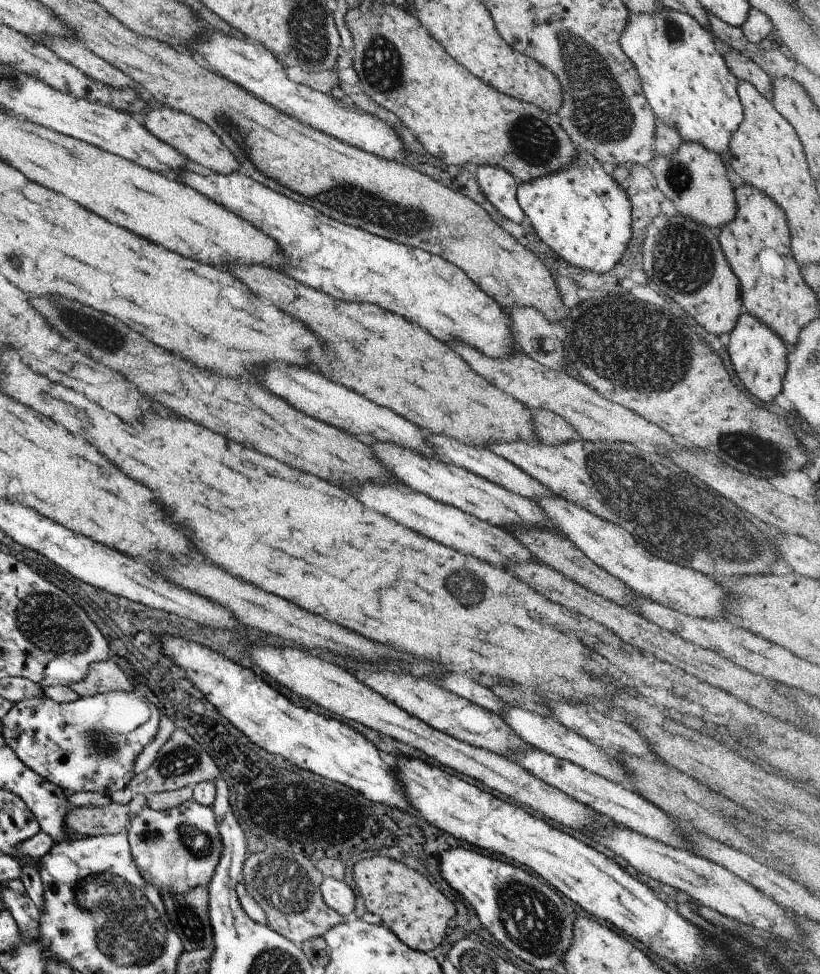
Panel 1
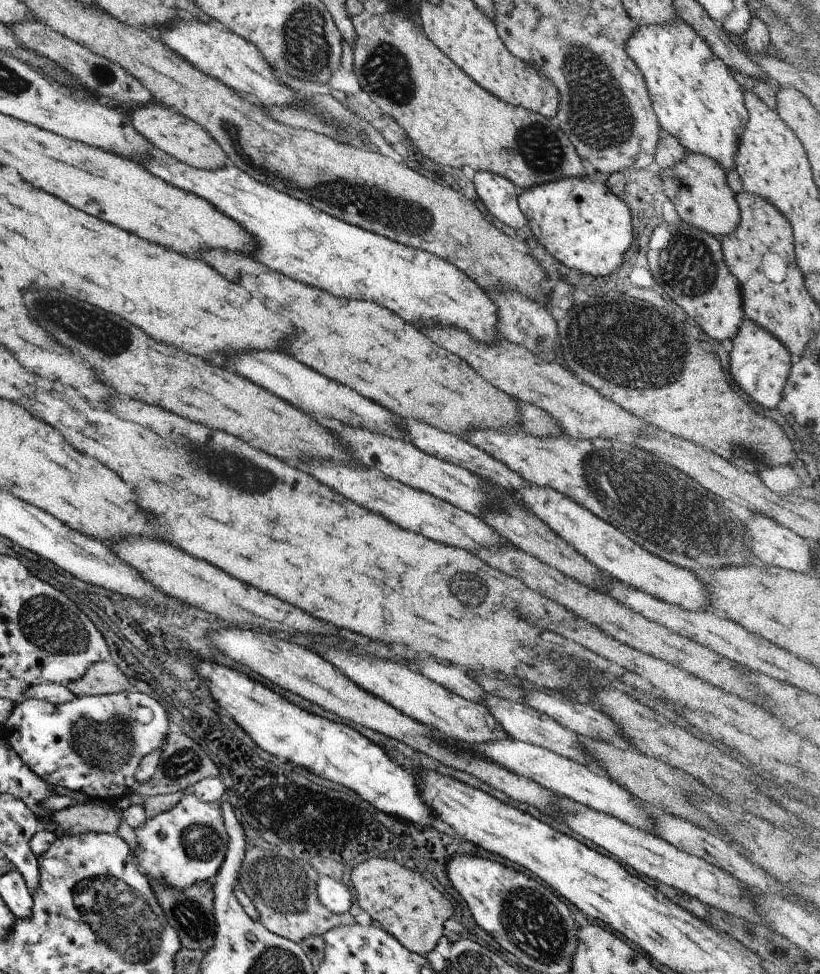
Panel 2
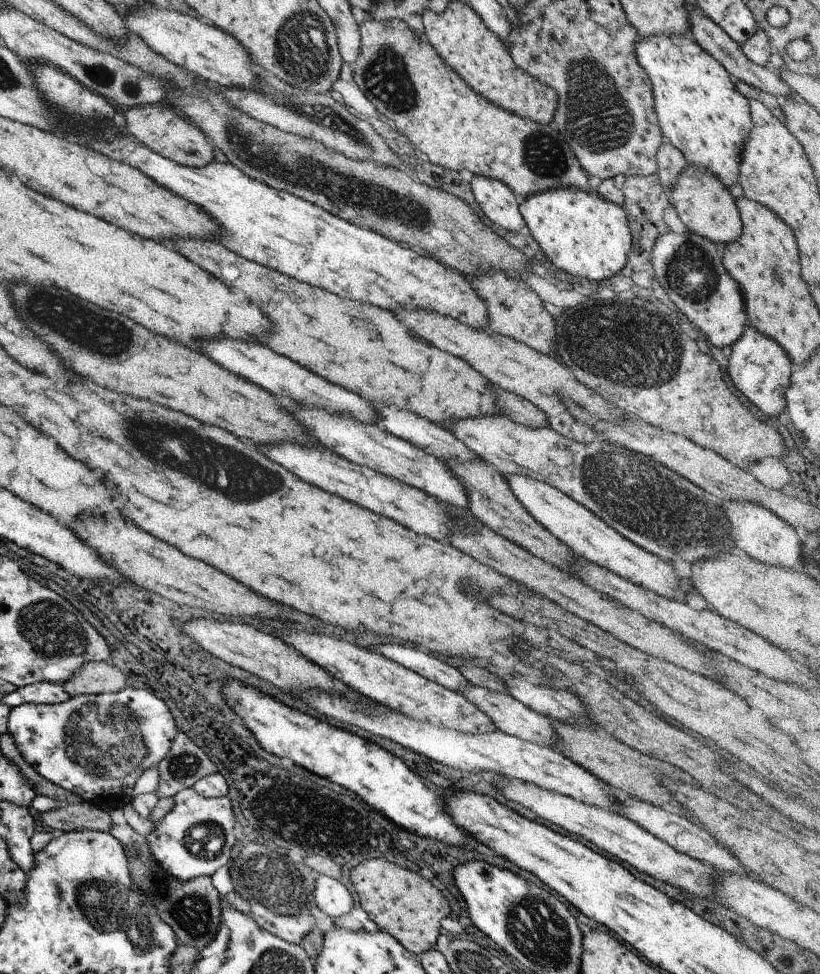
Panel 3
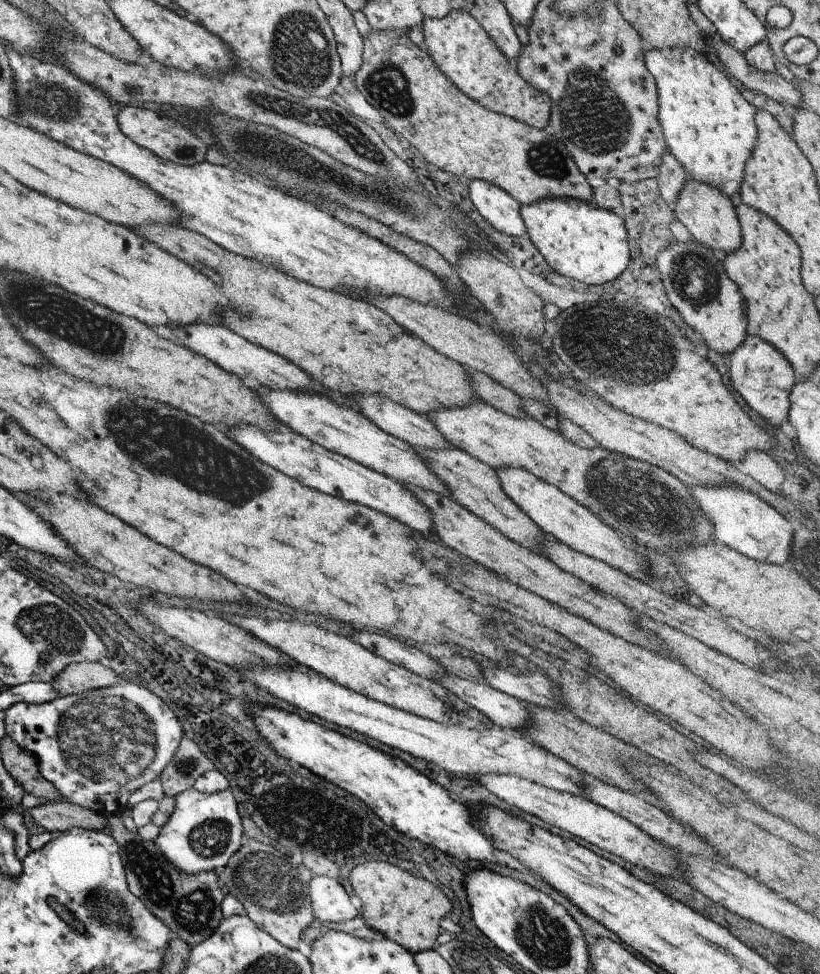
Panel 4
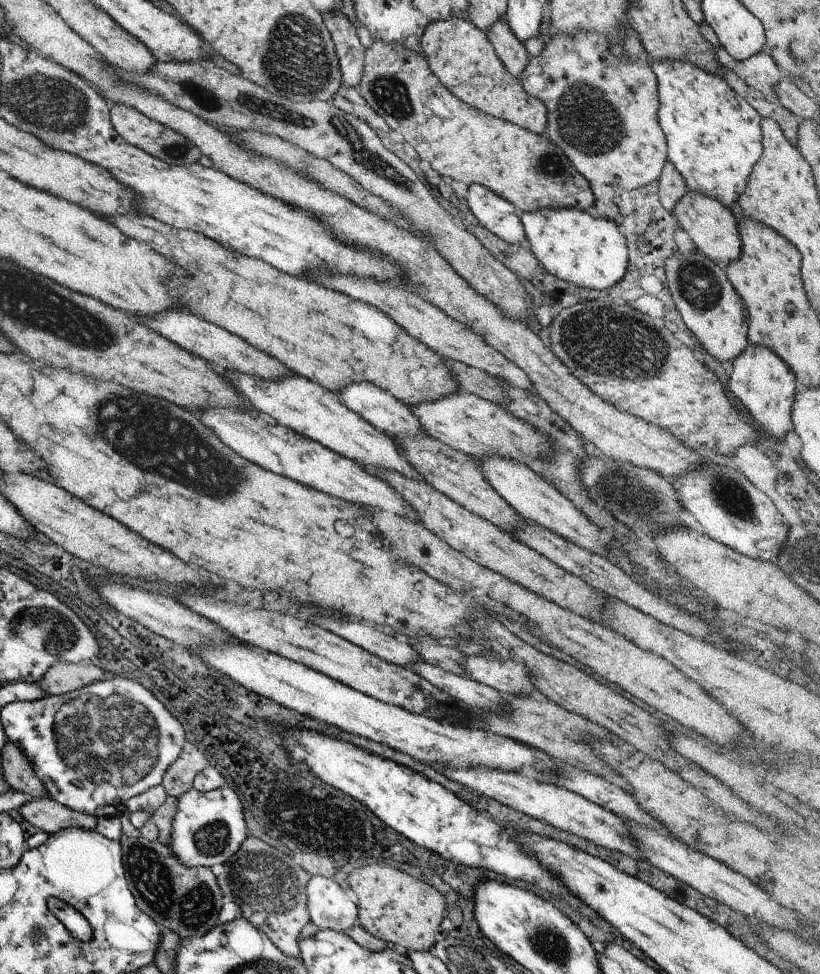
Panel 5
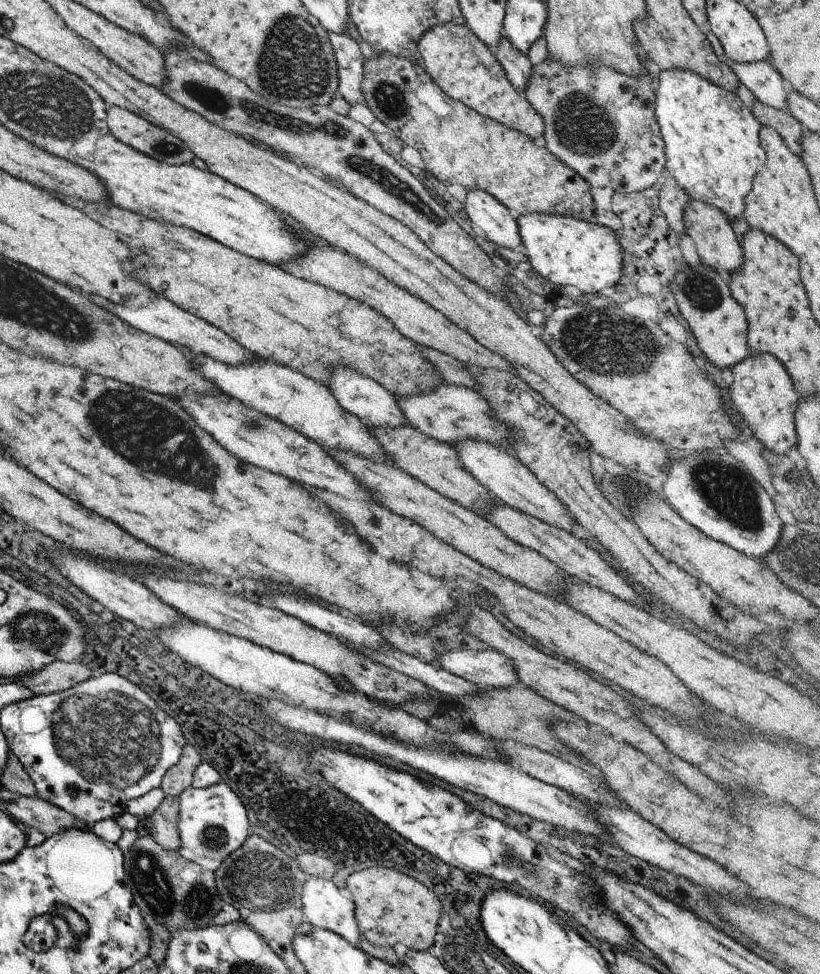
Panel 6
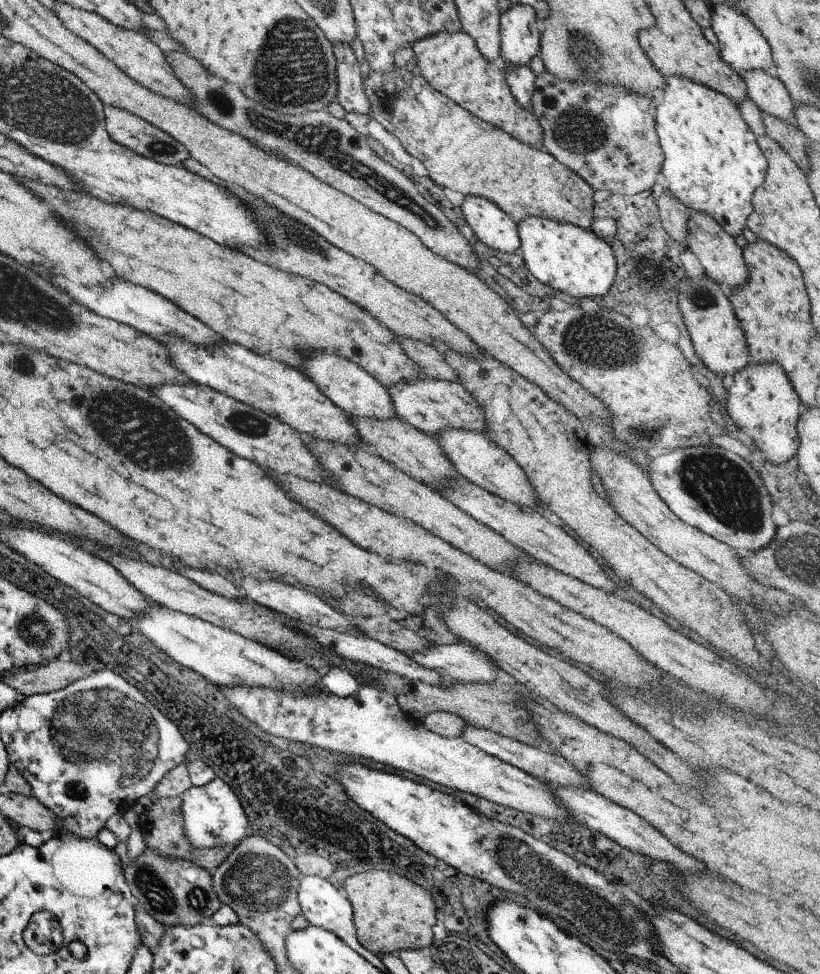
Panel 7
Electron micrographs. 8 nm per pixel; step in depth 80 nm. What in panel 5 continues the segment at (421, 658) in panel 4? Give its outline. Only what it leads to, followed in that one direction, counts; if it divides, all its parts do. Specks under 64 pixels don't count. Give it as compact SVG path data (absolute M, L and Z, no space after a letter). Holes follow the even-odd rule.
M311 615L311 624L327 630L337 637L351 642L351 644L377 656L385 663L392 663L399 667L411 666L413 662L422 662L419 654L409 646L408 642L399 642L394 637L379 632L377 627L369 624L355 624L347 620L337 620L333 617Z

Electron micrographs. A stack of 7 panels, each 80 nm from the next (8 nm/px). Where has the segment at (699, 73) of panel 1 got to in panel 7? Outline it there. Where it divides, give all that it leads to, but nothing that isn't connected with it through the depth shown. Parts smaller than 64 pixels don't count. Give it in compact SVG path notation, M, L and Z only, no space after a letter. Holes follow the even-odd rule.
M677 76L664 78L663 90L654 103L654 128L663 154L660 173L667 183L665 190L689 212L701 212L713 218L713 222L717 222L717 226L721 226L721 230L725 230L725 234L729 234L731 238L741 234L746 226L747 216L753 208L753 190L763 182L767 164L756 144L753 132L743 122L738 106L707 86L693 84Z

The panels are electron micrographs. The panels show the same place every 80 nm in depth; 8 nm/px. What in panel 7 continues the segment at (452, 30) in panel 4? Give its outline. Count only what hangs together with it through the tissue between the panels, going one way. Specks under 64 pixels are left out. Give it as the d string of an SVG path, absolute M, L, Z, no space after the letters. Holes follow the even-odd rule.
M461 29L456 32L437 32L437 34L431 34L427 38L423 38L416 41L412 46L413 58L416 62L417 74L421 76L433 88L437 90L439 94L443 94L446 98L449 98L458 106L461 106L463 110L467 110L469 114L472 114L475 118L479 118L481 122L487 122L491 126L495 126L497 130L503 130L505 134L509 134L511 138L515 138L519 144L527 144L527 146L538 146L542 141L542 130L535 120L535 116L525 108L521 108L513 96L509 92L507 82L504 78L504 72L502 71L499 63L490 60L487 62L479 50L475 47L475 42L469 38L467 34Z

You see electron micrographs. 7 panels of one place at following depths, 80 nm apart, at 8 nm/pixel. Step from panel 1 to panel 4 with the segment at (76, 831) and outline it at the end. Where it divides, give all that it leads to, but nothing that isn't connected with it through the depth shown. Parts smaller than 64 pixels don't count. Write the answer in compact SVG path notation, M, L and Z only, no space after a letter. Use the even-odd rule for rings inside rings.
M45 802L41 806L29 808L27 811L37 826L54 834L69 828L100 831L106 822L106 819L99 814L75 803Z

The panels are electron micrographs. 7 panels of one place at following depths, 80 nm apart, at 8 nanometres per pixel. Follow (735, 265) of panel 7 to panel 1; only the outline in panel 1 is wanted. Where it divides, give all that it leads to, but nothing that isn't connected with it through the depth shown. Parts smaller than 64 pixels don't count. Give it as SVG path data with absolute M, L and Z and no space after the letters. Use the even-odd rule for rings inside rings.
M681 142L671 156L651 158L649 166L657 182L659 191L673 203L675 210L683 218L689 218L695 223L718 231L735 218L737 206L733 189L729 184L725 166L720 156L699 146L697 142Z

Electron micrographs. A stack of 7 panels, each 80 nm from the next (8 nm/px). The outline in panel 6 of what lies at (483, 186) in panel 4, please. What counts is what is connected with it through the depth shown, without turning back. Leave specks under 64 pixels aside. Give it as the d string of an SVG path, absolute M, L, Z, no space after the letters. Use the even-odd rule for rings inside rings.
M481 189L468 190L463 208L472 227L487 242L507 250L520 249L521 240L514 215L493 196Z

